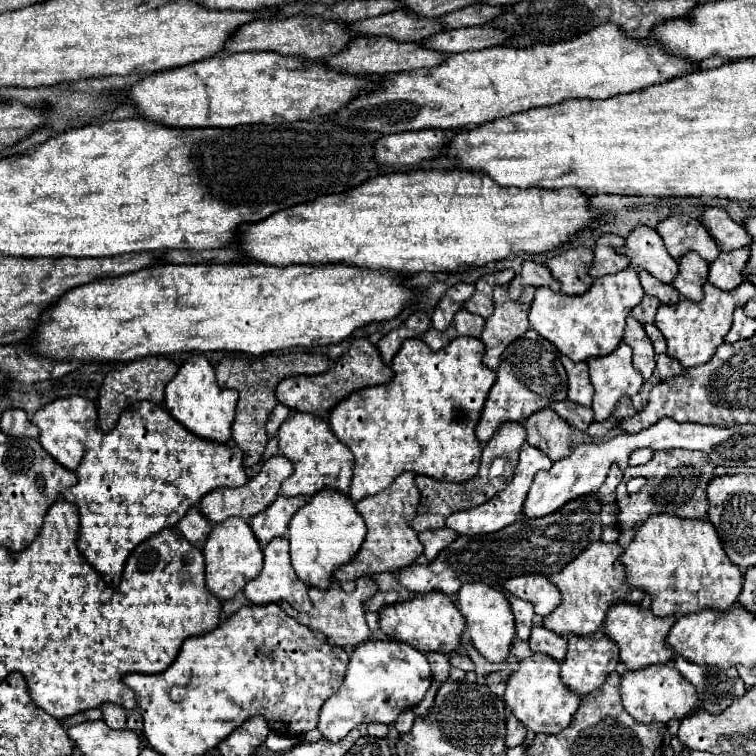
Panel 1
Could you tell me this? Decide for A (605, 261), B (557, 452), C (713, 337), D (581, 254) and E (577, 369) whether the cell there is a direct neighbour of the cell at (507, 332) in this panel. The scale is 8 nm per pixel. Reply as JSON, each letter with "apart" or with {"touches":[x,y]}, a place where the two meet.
{"A":"apart","B":"apart","C":"apart","D":"apart","E":"apart"}

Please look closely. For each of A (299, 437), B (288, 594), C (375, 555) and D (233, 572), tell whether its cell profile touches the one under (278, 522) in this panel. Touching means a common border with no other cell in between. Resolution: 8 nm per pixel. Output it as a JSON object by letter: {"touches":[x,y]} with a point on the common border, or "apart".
{"A":{"touches":[294,495]},"B":{"touches":[274,538]},"C":"apart","D":{"touches":[254,534]}}

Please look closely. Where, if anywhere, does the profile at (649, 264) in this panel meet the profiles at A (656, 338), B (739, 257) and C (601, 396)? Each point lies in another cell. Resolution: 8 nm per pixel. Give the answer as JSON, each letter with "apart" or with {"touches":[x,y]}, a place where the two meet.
{"A":"apart","B":"apart","C":"apart"}

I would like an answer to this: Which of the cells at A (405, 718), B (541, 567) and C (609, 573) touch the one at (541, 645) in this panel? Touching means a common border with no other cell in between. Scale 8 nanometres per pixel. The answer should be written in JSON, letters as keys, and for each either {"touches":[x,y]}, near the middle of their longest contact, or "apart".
{"A":"apart","B":"apart","C":{"touches":[554,631]}}

